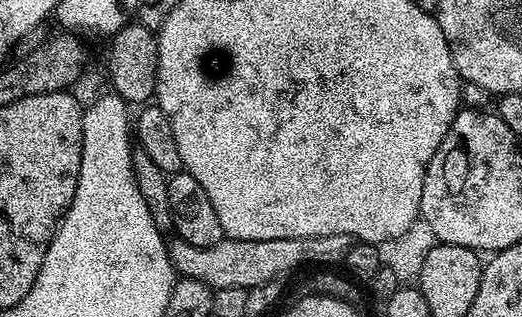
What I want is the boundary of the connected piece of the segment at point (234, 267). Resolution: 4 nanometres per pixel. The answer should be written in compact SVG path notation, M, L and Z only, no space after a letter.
M327 234L315 238L271 238L270 240L230 240L222 238L215 246L196 248L191 242L173 238L168 241L169 261L178 277L195 279L212 290L218 288L258 288L272 284L300 264L313 266L337 266L344 263L353 239L345 234Z

